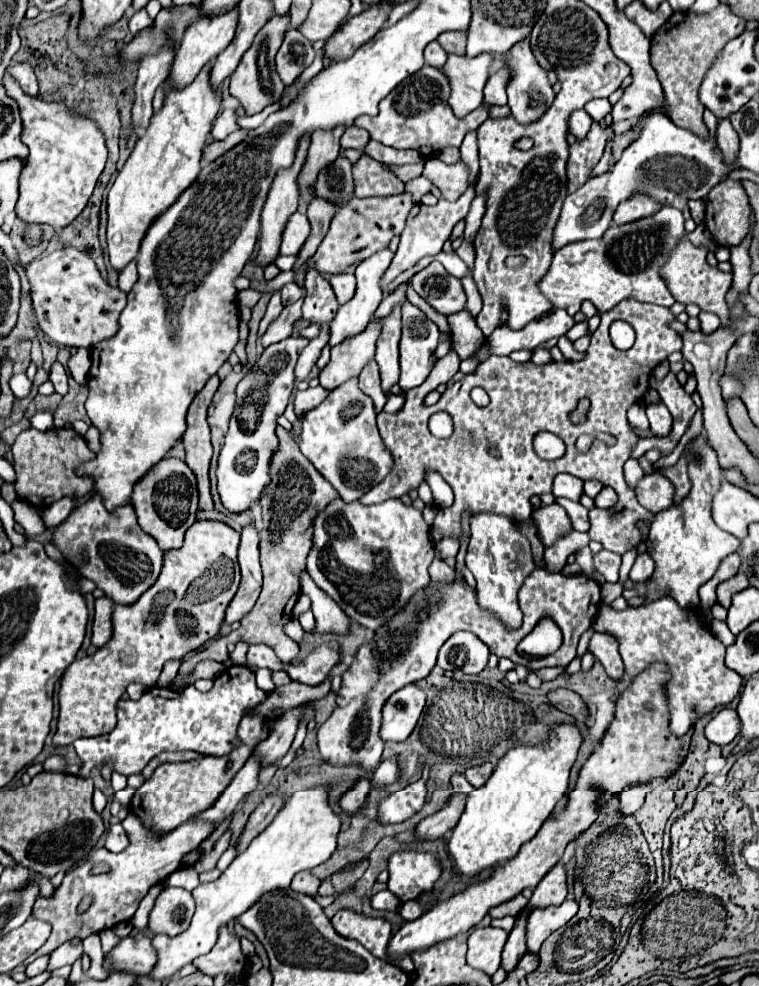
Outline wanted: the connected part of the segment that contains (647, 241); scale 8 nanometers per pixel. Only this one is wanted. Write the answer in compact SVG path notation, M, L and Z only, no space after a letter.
M665 205L655 215L641 221L609 227L601 239L569 243L559 249L553 255L553 263L547 275L541 279L539 289L555 309L565 309L571 317L581 309L583 301L591 301L599 313L613 309L625 299L671 307L675 299L659 275L659 267L667 261L681 237L687 237L693 245L703 245L709 251L717 249L711 233L705 227L703 231L697 229L693 233L685 233L683 213L671 205Z

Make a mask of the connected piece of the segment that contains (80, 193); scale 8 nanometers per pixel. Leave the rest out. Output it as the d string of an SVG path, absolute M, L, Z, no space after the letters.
M7 71L1 85L19 105L23 121L21 141L29 147L29 159L19 177L19 201L15 213L25 223L47 223L53 229L63 229L85 209L103 171L107 161L103 131L95 119L61 103L45 103L29 97Z

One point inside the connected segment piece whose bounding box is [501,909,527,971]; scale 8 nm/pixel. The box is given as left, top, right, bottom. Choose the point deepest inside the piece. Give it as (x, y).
(515, 948)

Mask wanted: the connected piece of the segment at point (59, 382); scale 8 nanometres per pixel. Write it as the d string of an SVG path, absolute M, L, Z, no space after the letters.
M53 363L53 377L49 377L49 381L53 383L53 387L59 395L67 393L67 373L61 363Z

